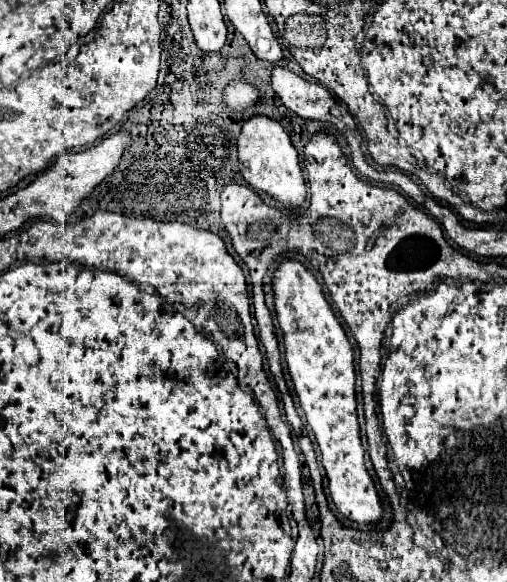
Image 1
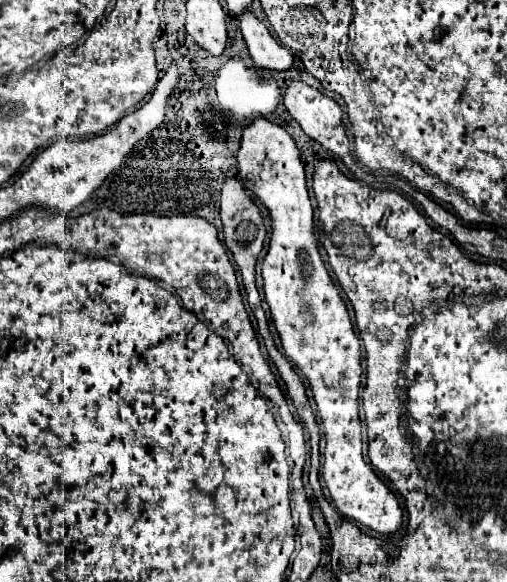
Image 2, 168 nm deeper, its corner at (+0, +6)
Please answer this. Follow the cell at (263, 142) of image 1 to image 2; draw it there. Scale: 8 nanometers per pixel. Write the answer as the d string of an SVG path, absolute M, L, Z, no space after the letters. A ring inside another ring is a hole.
M255 118L241 136L241 148L237 152L239 176L269 210L273 220L271 244L267 256L263 260L263 292L265 302L269 304L269 312L273 324L279 332L285 356L291 364L307 378L311 386L313 400L317 404L317 412L321 418L321 426L325 432L325 454L323 454L323 478L333 498L337 510L359 524L369 526L375 532L391 534L401 524L401 508L395 494L381 482L381 478L373 472L373 468L363 460L363 440L361 440L361 420L359 420L359 384L361 384L361 346L353 332L353 324L349 320L345 302L339 296L337 286L333 284L327 268L317 250L317 238L313 232L313 208L305 184L305 168L299 158L299 150L293 138L277 124Z

